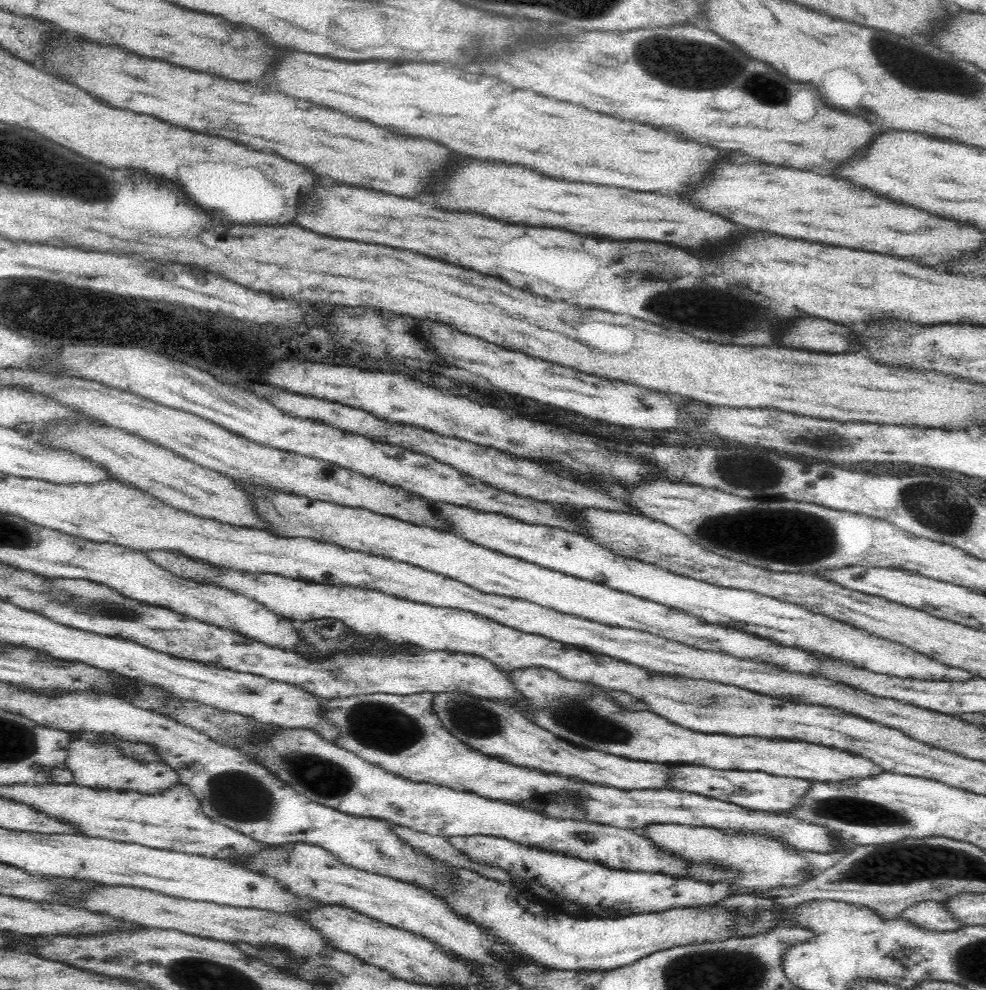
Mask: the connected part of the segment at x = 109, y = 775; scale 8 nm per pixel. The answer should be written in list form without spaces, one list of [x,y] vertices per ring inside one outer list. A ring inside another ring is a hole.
[[[74,739],[69,746],[69,756],[65,763],[72,772],[72,782],[78,786],[100,788],[102,790],[135,790],[136,792],[164,792],[170,784],[179,782],[178,773],[166,763],[138,763],[130,758],[123,758],[118,747],[88,743],[84,739]]]

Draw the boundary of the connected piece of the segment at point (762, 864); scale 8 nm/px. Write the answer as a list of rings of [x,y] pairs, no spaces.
[[[679,824],[647,825],[645,837],[658,848],[673,852],[692,864],[719,864],[722,868],[733,868],[741,875],[733,882],[740,890],[768,890],[774,886],[796,886],[804,880],[804,870],[812,871],[806,860],[796,851],[784,849],[776,839],[762,835],[726,835],[721,830],[708,827],[689,827]]]

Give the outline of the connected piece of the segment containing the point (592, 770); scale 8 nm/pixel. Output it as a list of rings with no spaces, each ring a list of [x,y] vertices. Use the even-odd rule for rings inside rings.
[[[440,693],[433,698],[433,711],[446,730],[468,747],[513,766],[542,773],[555,773],[561,777],[619,788],[623,791],[664,788],[666,780],[670,778],[669,768],[664,764],[627,760],[600,750],[574,745],[534,724],[506,703],[476,699],[464,693]]]

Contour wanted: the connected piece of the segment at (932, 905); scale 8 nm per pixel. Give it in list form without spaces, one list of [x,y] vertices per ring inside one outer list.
[[[922,901],[901,914],[902,918],[926,930],[958,930],[963,926],[948,915],[948,911],[936,901]]]

